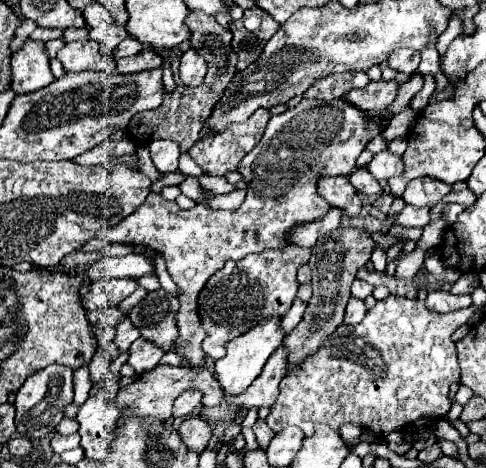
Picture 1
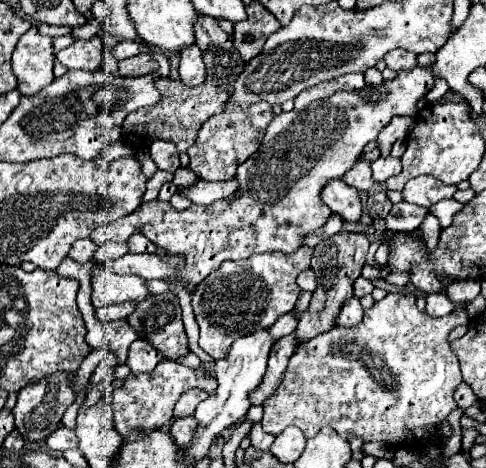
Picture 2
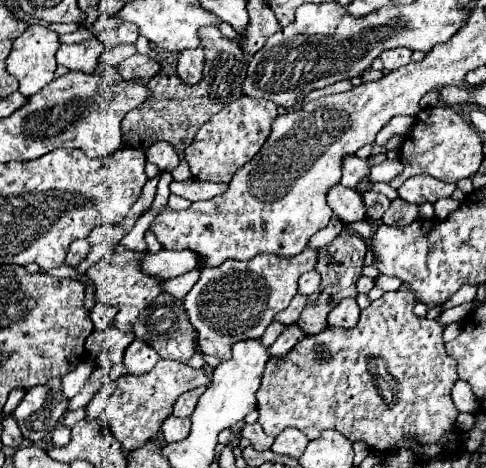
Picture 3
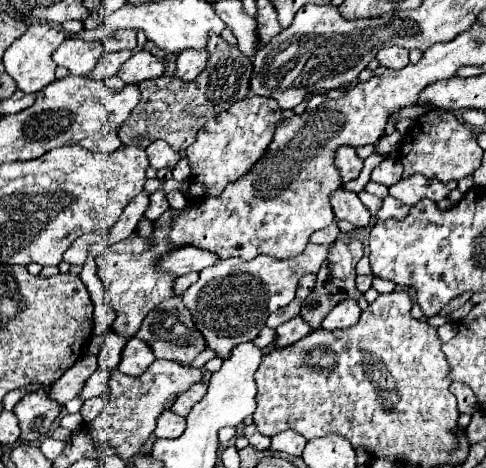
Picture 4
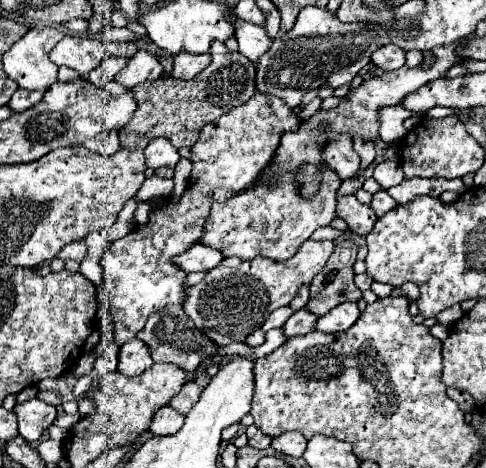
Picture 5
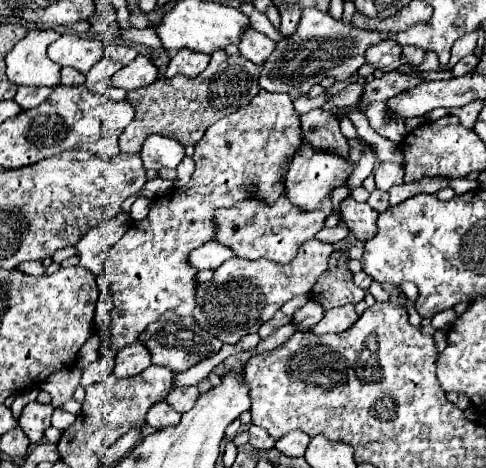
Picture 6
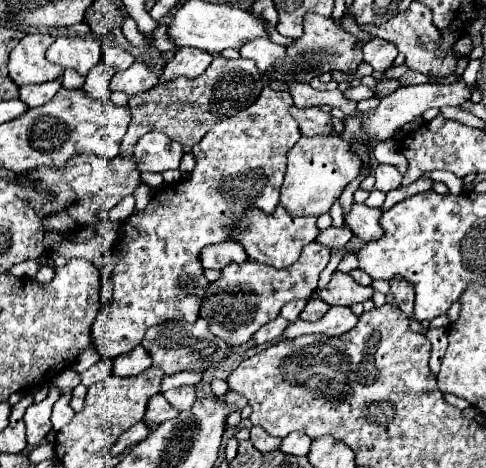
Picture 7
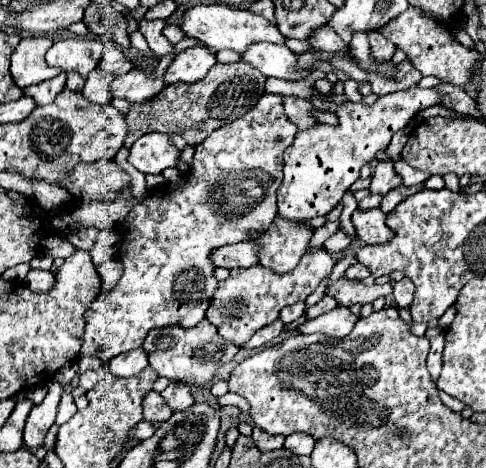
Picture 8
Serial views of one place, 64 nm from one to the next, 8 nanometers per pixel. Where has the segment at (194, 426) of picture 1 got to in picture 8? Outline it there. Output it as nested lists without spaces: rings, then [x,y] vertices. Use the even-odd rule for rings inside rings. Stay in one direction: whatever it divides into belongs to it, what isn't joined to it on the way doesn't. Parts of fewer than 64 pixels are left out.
[[[148,392],[144,398],[144,420],[148,422],[166,422],[172,418],[172,410],[164,402],[164,398],[158,392]]]

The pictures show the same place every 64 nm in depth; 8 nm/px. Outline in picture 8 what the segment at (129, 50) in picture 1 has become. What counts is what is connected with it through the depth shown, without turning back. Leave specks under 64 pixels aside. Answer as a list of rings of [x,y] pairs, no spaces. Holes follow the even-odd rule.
[[[94,68],[86,78],[82,94],[86,100],[90,100],[94,104],[112,104],[110,84],[112,84],[112,76],[108,72],[104,72],[102,68]]]

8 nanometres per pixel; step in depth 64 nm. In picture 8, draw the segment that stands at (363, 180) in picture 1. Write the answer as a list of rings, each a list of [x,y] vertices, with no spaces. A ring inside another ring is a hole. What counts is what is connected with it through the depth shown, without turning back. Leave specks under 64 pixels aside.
[[[286,96],[284,110],[286,110],[286,116],[298,126],[298,130],[304,130],[304,128],[310,128],[312,124],[318,124],[318,118],[314,116],[314,106],[308,100]]]

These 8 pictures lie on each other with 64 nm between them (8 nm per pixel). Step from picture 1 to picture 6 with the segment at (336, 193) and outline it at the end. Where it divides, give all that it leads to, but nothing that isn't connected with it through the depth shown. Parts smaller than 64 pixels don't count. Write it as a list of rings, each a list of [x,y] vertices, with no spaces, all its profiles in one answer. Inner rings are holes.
[[[352,196],[340,204],[340,218],[358,240],[370,240],[376,234],[378,212],[370,204],[358,204]]]

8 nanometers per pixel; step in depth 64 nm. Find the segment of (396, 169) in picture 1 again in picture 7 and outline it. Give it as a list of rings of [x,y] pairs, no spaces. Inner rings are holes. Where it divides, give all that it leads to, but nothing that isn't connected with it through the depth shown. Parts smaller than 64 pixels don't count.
[[[378,164],[374,176],[376,176],[376,190],[382,192],[390,192],[392,188],[398,188],[402,182],[402,174],[390,164]]]

